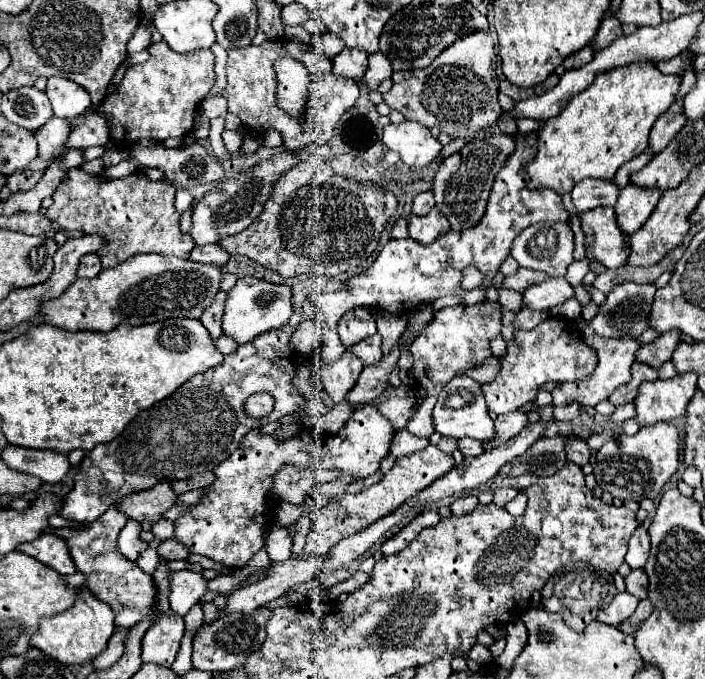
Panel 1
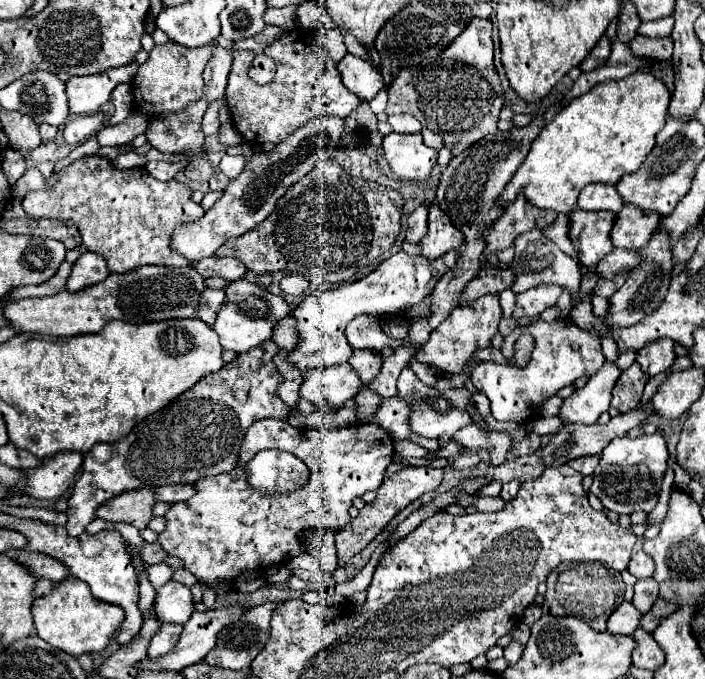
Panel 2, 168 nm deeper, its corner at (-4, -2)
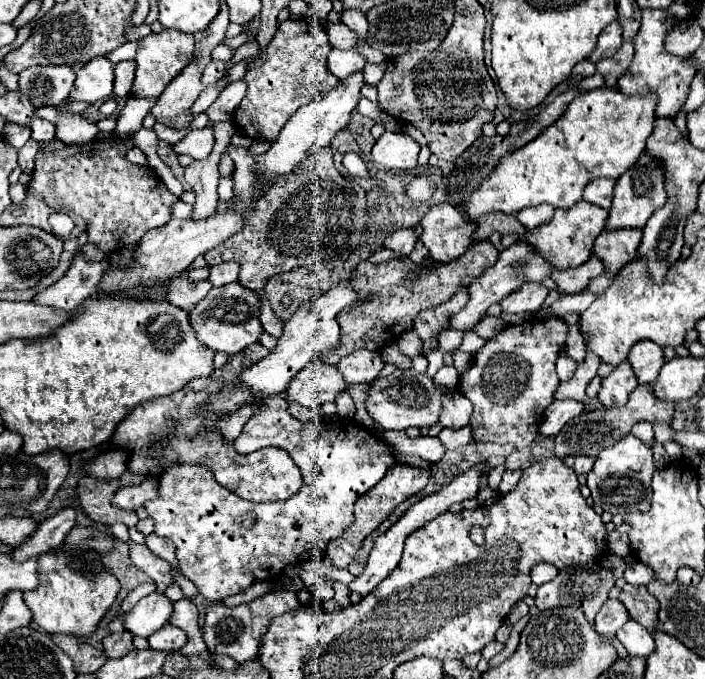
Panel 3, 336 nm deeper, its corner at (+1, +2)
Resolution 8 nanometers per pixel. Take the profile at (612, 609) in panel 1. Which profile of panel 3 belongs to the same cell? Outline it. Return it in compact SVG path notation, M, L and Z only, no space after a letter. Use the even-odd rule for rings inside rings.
M606 600L600 612L596 614L594 628L604 636L614 636L628 620L630 620L630 614L620 600Z

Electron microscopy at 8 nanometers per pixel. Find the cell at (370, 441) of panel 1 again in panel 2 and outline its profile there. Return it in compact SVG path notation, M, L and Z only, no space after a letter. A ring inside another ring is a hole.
M265 418L247 430L241 450L239 450L239 466L229 472L215 478L203 478L197 480L193 486L197 490L195 496L191 496L185 502L171 504L165 512L165 530L159 534L159 544L165 552L177 556L183 560L185 570L189 570L201 584L207 584L211 588L221 586L225 594L233 592L233 582L247 570L267 570L271 566L283 564L281 560L293 558L301 552L305 552L305 534L309 534L313 528L329 528L339 530L347 526L351 520L349 508L355 498L361 498L369 490L377 490L385 478L385 472L389 464L393 462L393 440L391 436L379 426L379 424L351 424L345 428L325 430L325 428L309 428L309 430L297 430L285 420L279 418ZM277 448L291 452L293 456L301 458L309 468L309 482L289 494L269 494L263 496L255 488L251 488L243 476L243 466L261 450Z

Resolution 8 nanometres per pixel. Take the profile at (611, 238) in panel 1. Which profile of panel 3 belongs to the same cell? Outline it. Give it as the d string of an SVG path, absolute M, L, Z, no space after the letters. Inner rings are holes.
M580 200L576 206L572 206L568 210L558 208L548 224L542 224L542 226L530 230L530 234L526 234L524 240L528 244L532 244L538 252L542 252L546 258L550 258L554 268L558 268L558 270L576 268L592 256L594 238L604 230L606 218L608 218L608 210Z

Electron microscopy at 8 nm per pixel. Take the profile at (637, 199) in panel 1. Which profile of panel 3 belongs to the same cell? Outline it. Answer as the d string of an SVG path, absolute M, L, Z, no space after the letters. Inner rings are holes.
M618 228L618 230L604 230L594 240L594 252L602 258L608 270L618 272L624 268L634 256L636 248L642 240L642 230L638 228Z

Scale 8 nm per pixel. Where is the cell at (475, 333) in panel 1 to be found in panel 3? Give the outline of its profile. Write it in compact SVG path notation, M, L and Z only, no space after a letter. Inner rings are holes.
M466 290L458 292L458 296L454 296L454 300L450 300L450 304L444 304L442 308L432 308L430 312L422 312L422 316L418 316L418 320L414 320L414 328L422 340L422 354L430 354L434 350L438 350L440 342L438 336L448 330L450 326L450 318L460 312L462 306L466 306L468 302L468 294Z

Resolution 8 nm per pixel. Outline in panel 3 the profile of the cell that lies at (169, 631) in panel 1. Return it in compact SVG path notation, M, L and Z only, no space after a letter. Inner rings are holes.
M166 624L162 630L154 632L148 642L150 642L150 648L156 648L156 650L180 650L184 644L186 644L186 632L172 626L172 624Z

